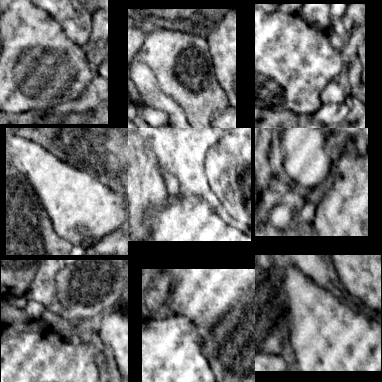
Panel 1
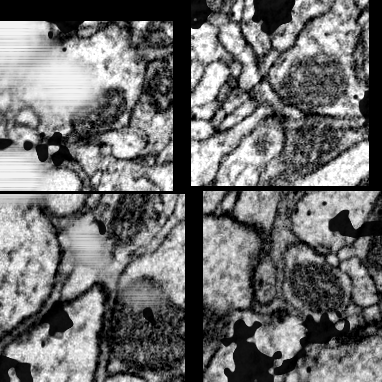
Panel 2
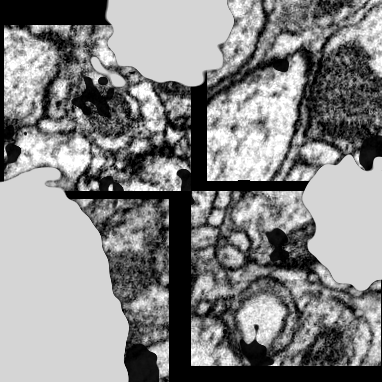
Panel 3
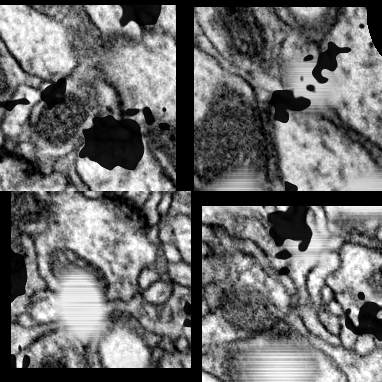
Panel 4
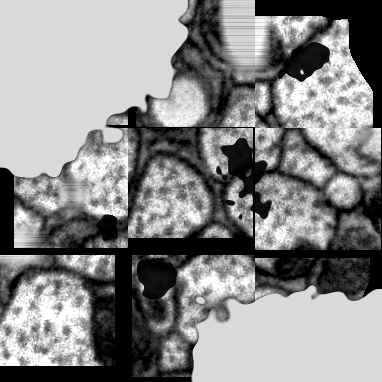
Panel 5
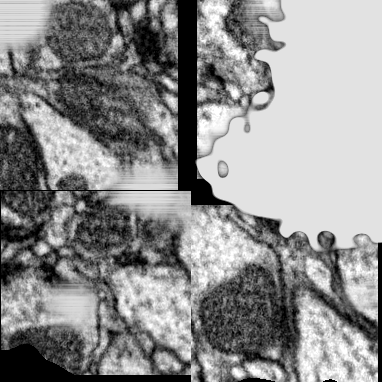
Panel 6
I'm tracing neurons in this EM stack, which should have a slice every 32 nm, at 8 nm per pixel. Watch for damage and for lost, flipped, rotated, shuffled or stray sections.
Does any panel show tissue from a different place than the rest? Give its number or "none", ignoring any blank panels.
5

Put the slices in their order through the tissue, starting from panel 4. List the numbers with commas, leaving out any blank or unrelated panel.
4, 3, 2, 1, 6

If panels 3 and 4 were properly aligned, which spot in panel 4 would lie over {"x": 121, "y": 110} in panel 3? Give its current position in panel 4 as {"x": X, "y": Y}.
{"x": 48, "y": 116}

